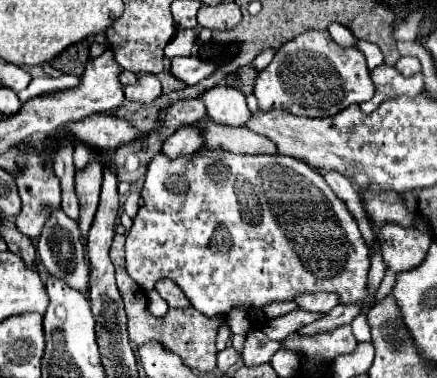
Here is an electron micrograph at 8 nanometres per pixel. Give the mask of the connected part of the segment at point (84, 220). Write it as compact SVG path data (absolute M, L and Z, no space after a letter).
M90 161L84 171L76 171L76 195L80 201L80 217L78 227L82 231L82 237L88 237L88 231L92 227L92 219L98 211L100 201L100 187L102 187L102 163Z

